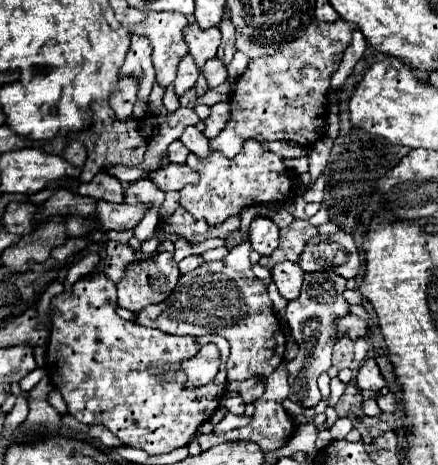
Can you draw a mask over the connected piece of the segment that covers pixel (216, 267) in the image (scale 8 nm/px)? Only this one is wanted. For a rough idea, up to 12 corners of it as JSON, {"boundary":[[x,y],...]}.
{"boundary":[[250,242],[182,274],[136,322],[220,334],[228,380],[268,378],[284,334]]}

